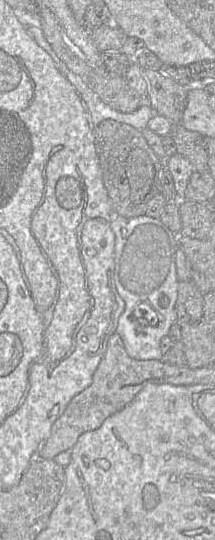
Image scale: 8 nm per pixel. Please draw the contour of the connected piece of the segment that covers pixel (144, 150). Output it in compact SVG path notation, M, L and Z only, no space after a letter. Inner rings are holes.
M106 119L93 127L93 133L104 185L114 213L125 218L145 215L147 203L160 193L160 171L165 160L155 154L142 130L129 124Z

